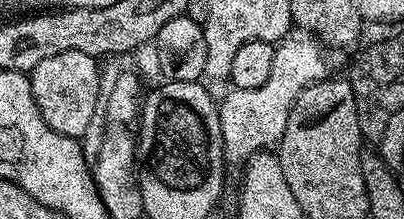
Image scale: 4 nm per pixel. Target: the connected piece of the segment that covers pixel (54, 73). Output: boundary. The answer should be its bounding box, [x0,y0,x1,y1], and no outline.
[29,51,101,139]

